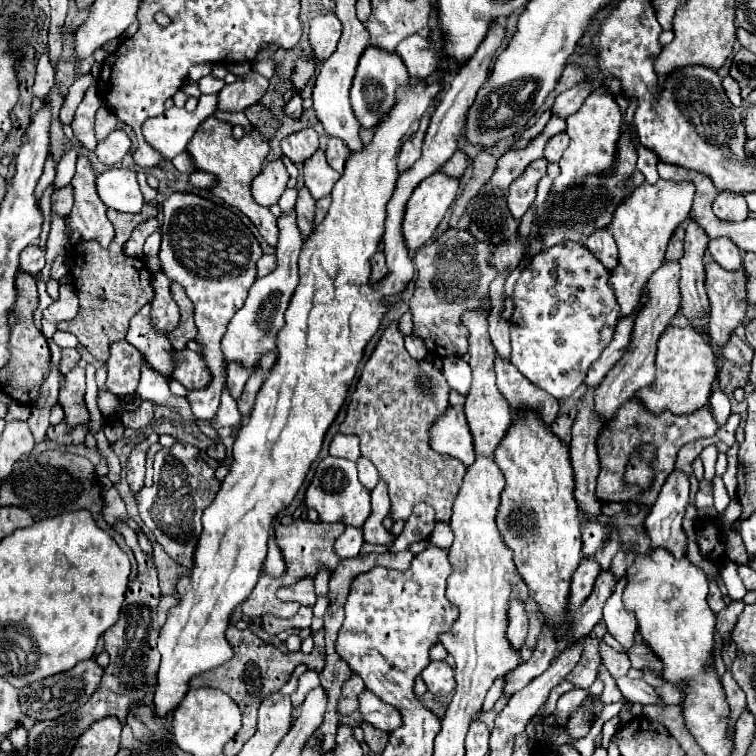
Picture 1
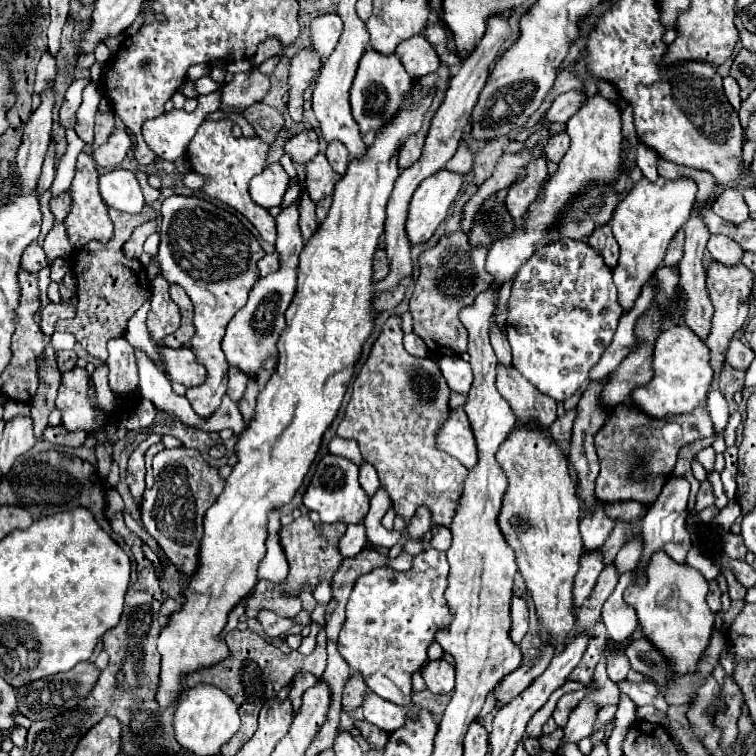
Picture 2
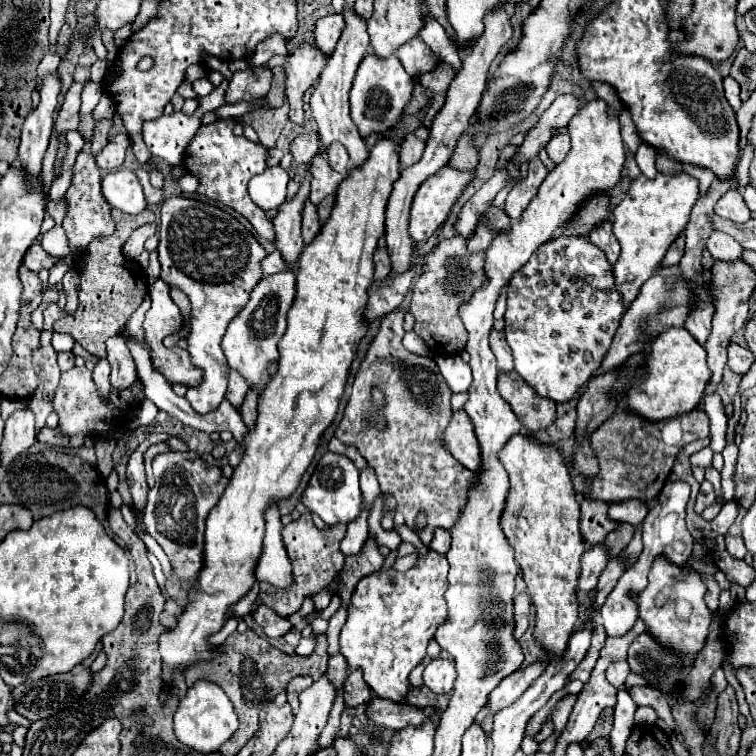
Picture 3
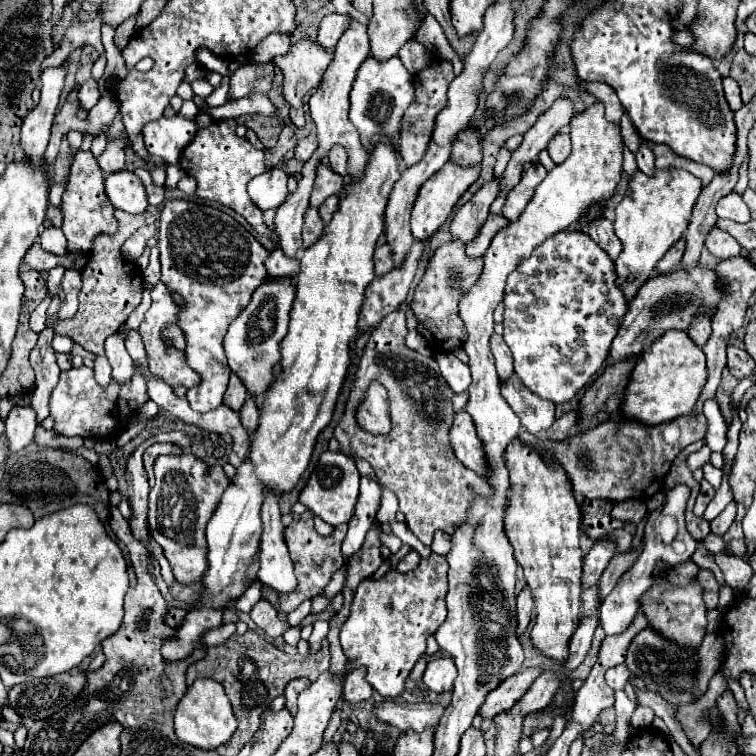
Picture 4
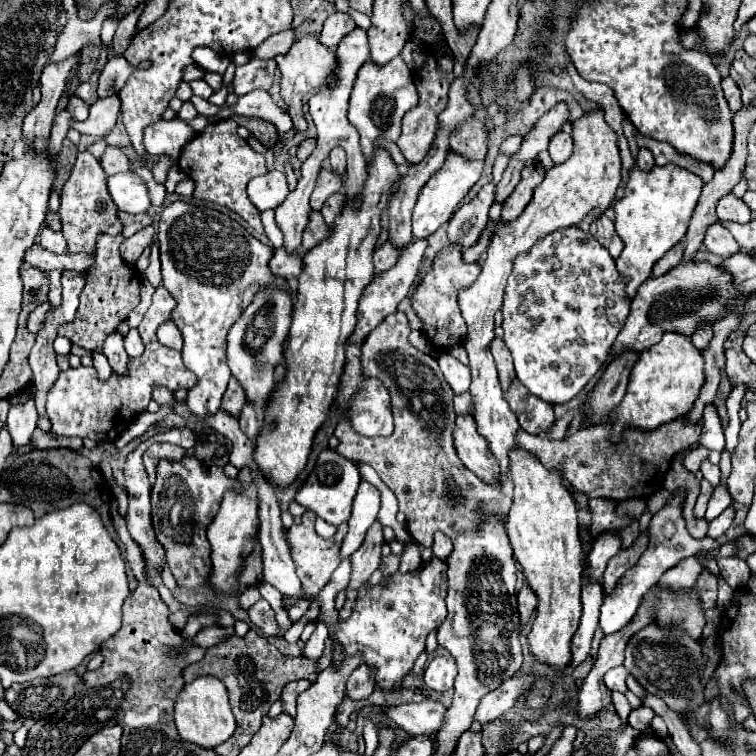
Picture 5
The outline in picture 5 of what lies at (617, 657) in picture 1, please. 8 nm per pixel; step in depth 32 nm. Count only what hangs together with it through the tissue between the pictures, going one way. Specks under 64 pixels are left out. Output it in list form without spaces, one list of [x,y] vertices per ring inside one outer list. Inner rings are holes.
[[[616,666],[612,670],[606,672],[604,676],[604,682],[610,690],[620,690],[620,692],[626,692],[626,676],[628,676],[628,670],[624,666]]]

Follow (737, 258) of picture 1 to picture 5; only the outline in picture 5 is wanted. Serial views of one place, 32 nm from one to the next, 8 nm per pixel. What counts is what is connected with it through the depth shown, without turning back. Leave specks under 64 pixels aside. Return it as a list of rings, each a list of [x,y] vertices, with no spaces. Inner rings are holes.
[[[720,222],[712,224],[708,230],[706,230],[706,238],[704,238],[704,246],[716,254],[716,256],[722,256],[722,258],[728,258],[736,252],[740,252],[740,246],[738,242],[730,236],[730,232],[726,228],[722,228]]]

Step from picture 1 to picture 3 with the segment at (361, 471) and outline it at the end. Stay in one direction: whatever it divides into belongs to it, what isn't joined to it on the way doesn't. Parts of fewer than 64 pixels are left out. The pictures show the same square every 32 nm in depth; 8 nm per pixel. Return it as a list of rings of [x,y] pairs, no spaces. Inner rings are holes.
[[[374,470],[360,472],[360,488],[362,488],[362,494],[366,496],[366,506],[372,506],[374,498],[380,494],[380,486],[378,486],[378,480],[374,476]]]

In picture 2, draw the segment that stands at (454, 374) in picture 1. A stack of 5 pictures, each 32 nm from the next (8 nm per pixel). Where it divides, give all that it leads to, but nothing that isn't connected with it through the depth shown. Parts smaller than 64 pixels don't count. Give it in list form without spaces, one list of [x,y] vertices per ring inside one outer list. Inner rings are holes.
[[[442,356],[440,370],[442,370],[442,376],[446,378],[448,386],[454,392],[468,394],[468,390],[472,386],[472,370],[466,360],[462,360],[460,356]]]

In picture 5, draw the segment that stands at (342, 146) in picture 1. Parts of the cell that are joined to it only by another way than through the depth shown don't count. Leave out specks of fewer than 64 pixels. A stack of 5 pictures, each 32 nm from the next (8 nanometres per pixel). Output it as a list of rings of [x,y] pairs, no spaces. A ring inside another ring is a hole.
[[[332,148],[332,152],[330,152],[330,164],[332,164],[332,170],[336,172],[336,174],[340,174],[340,176],[344,176],[346,174],[346,152],[342,150],[342,148]]]

